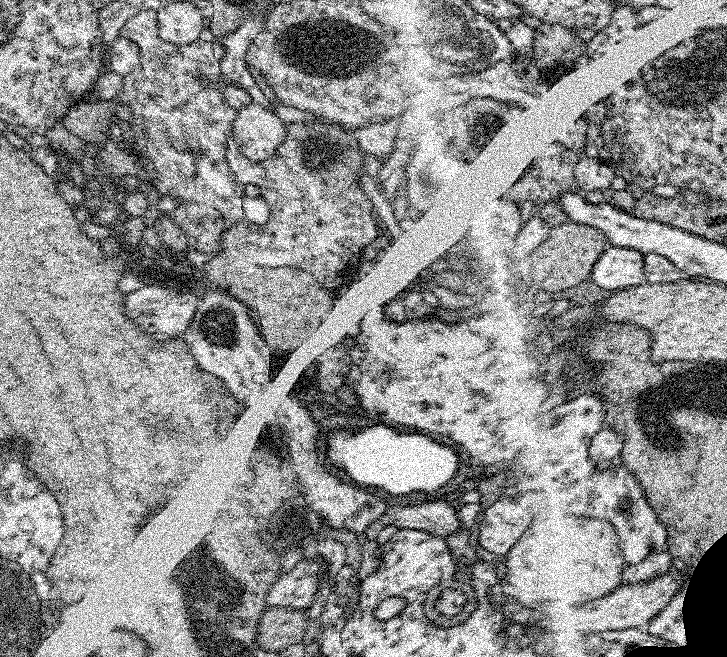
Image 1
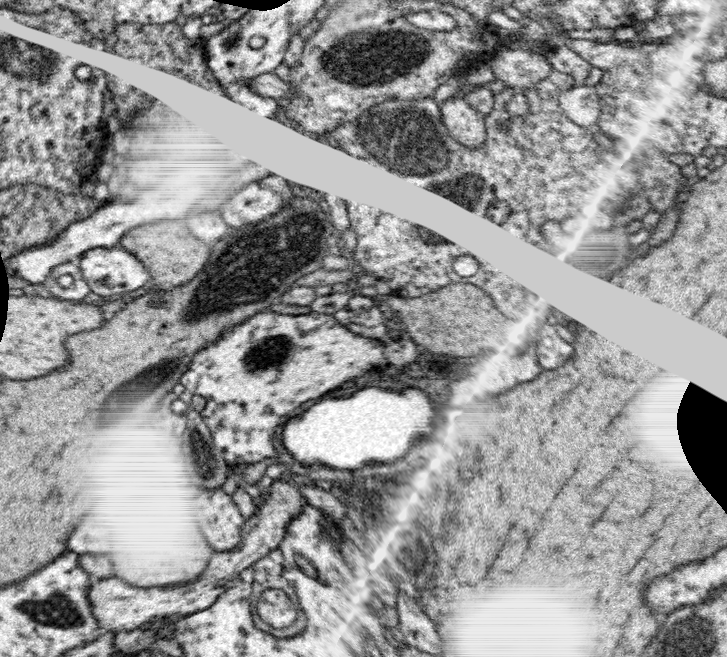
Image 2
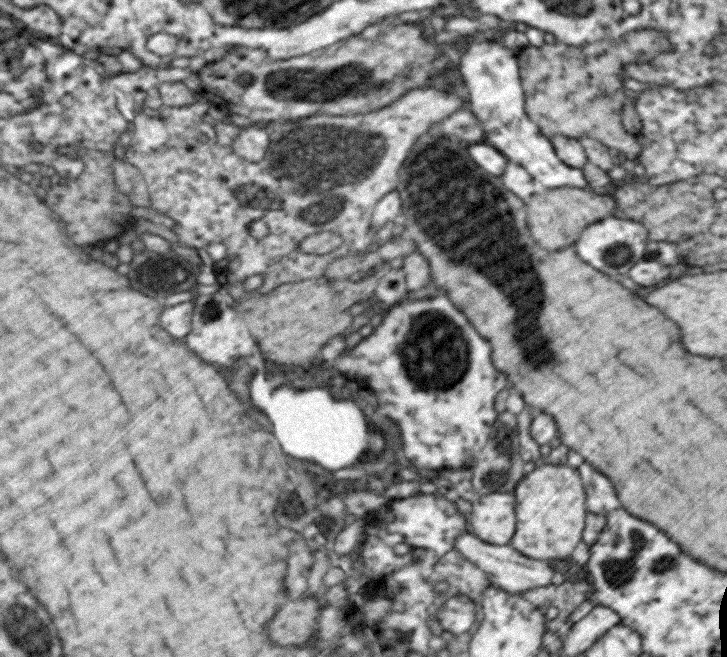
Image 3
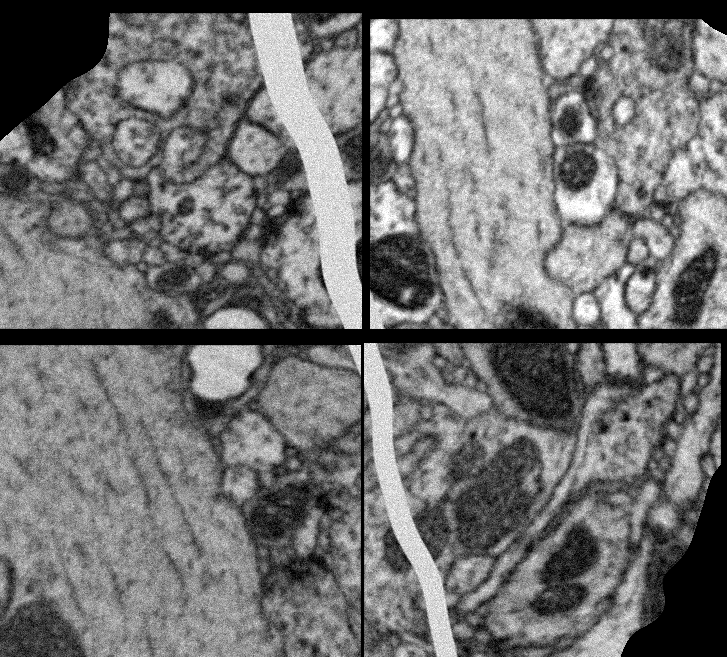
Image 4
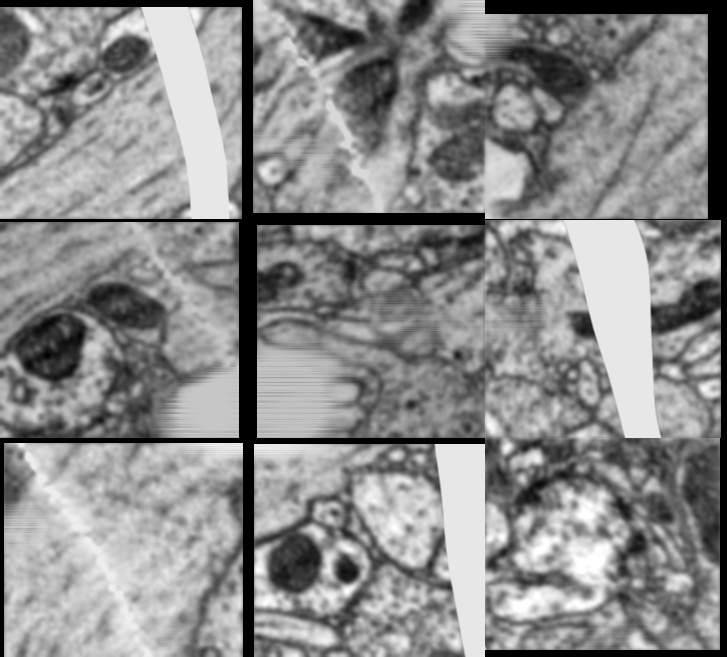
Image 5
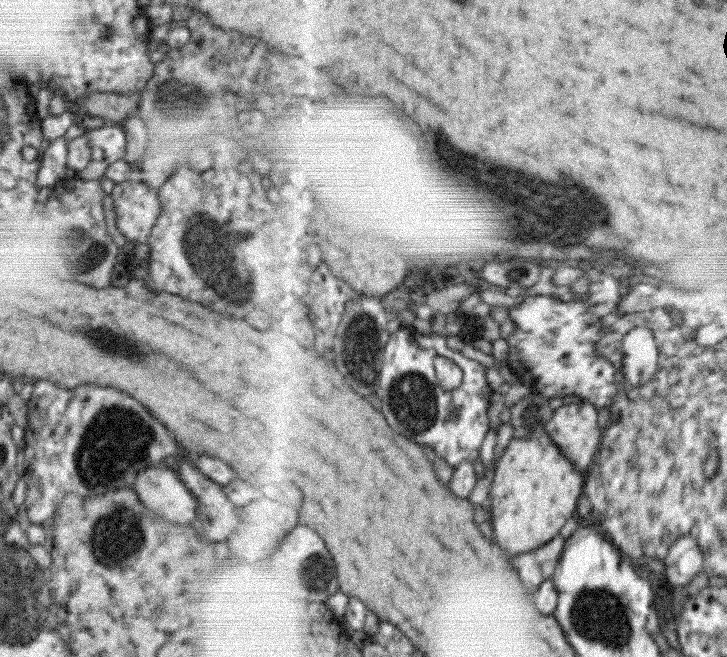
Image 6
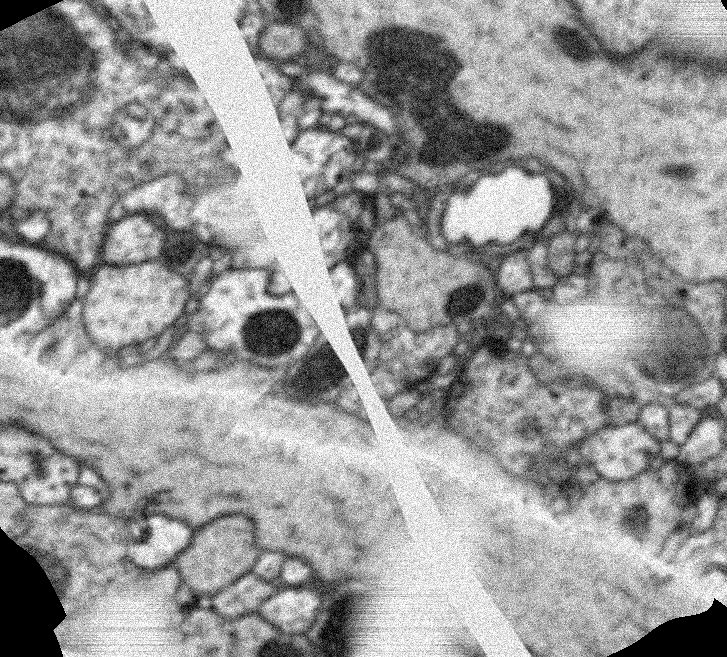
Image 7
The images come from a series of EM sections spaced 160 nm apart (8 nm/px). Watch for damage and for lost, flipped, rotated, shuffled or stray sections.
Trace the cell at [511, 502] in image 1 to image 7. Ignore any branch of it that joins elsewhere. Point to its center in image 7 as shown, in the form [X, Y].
[136, 238]

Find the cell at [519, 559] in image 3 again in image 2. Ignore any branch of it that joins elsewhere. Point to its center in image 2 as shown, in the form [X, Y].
[117, 607]

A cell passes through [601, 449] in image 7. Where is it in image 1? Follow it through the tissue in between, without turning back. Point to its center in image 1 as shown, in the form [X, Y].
[257, 133]

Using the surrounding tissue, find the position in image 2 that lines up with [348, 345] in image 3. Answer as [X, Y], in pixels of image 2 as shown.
[375, 347]

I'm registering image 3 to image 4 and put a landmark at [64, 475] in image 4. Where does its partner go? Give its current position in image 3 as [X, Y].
[108, 505]

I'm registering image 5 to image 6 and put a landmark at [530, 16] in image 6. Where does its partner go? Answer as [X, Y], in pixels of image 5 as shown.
[173, 527]

